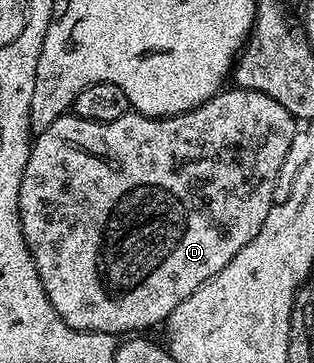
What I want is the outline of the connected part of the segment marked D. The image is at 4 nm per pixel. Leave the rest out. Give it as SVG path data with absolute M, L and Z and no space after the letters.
M236 86L226 87L195 110L178 116L143 116L131 110L110 124L91 122L72 114L55 118L55 122L51 122L47 130L36 133L32 141L29 161L23 170L23 182L19 186L19 218L23 226L23 238L39 270L43 290L51 306L55 306L59 318L63 318L63 322L67 322L67 326L77 332L141 334L146 331L144 328L164 325L171 310L175 310L179 302L195 294L199 286L219 274L219 270L223 270L223 266L227 266L227 262L231 262L231 258L235 258L235 254L239 254L239 250L243 250L243 246L247 246L247 242L259 234L263 222L267 222L267 214L273 209L277 179L281 176L281 167L293 148L296 136L298 139L298 121L287 110L283 110L275 98L267 98L267 94Z

